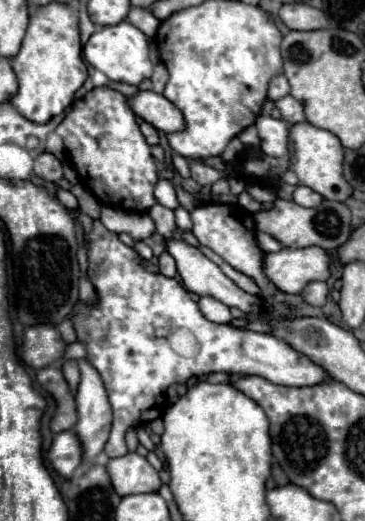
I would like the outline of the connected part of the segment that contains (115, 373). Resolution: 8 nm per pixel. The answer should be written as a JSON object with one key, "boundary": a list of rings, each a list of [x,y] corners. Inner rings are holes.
{"boundary":[[[94,221],[88,241],[88,277],[96,287],[98,303],[94,307],[74,307],[74,329],[78,341],[86,343],[86,359],[100,371],[112,403],[114,421],[104,447],[108,457],[126,455],[126,431],[160,417],[164,413],[166,389],[194,375],[214,371],[246,373],[294,387],[320,385],[330,379],[326,369],[274,335],[208,321],[176,279],[144,271],[140,255],[120,243],[118,235],[110,233],[100,221]],[[132,295],[134,299],[128,299]]]}

